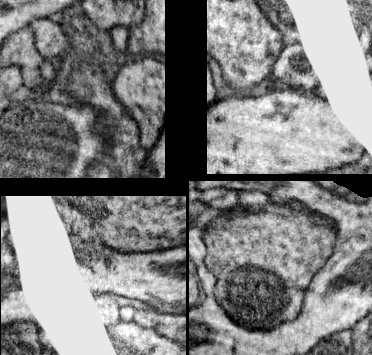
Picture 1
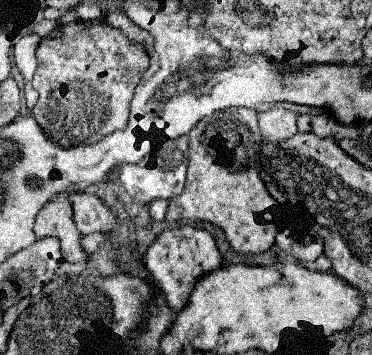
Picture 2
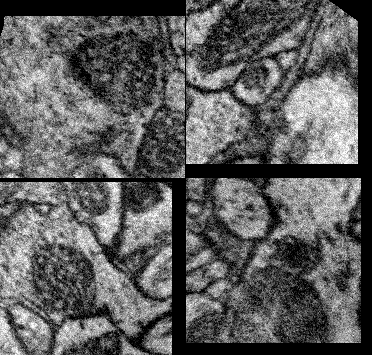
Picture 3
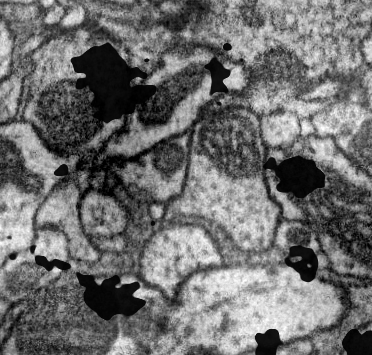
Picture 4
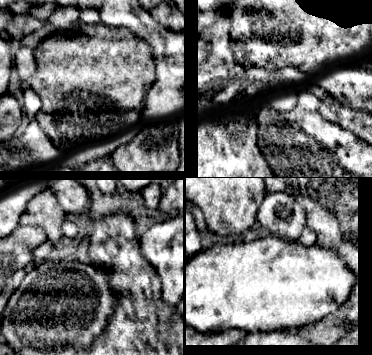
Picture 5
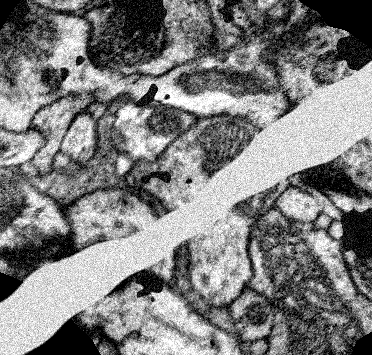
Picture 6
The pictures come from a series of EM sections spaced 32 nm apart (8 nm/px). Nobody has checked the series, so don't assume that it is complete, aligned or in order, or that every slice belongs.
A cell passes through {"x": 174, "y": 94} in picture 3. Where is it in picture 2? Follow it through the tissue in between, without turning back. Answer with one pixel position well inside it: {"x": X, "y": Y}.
{"x": 277, "y": 124}

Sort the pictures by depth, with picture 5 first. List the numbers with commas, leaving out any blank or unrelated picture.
5, 1, 2, 6, 4, 3

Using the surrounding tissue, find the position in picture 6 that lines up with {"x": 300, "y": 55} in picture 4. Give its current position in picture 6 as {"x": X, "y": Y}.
{"x": 360, "y": 173}

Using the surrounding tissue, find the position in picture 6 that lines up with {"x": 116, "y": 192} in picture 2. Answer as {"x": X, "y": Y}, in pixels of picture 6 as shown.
{"x": 105, "y": 125}

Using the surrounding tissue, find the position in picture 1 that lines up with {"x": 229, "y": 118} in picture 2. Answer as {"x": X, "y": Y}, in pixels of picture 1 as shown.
{"x": 9, "y": 333}

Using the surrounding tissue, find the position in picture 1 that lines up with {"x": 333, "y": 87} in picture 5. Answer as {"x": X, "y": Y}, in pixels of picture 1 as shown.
{"x": 152, "y": 299}

